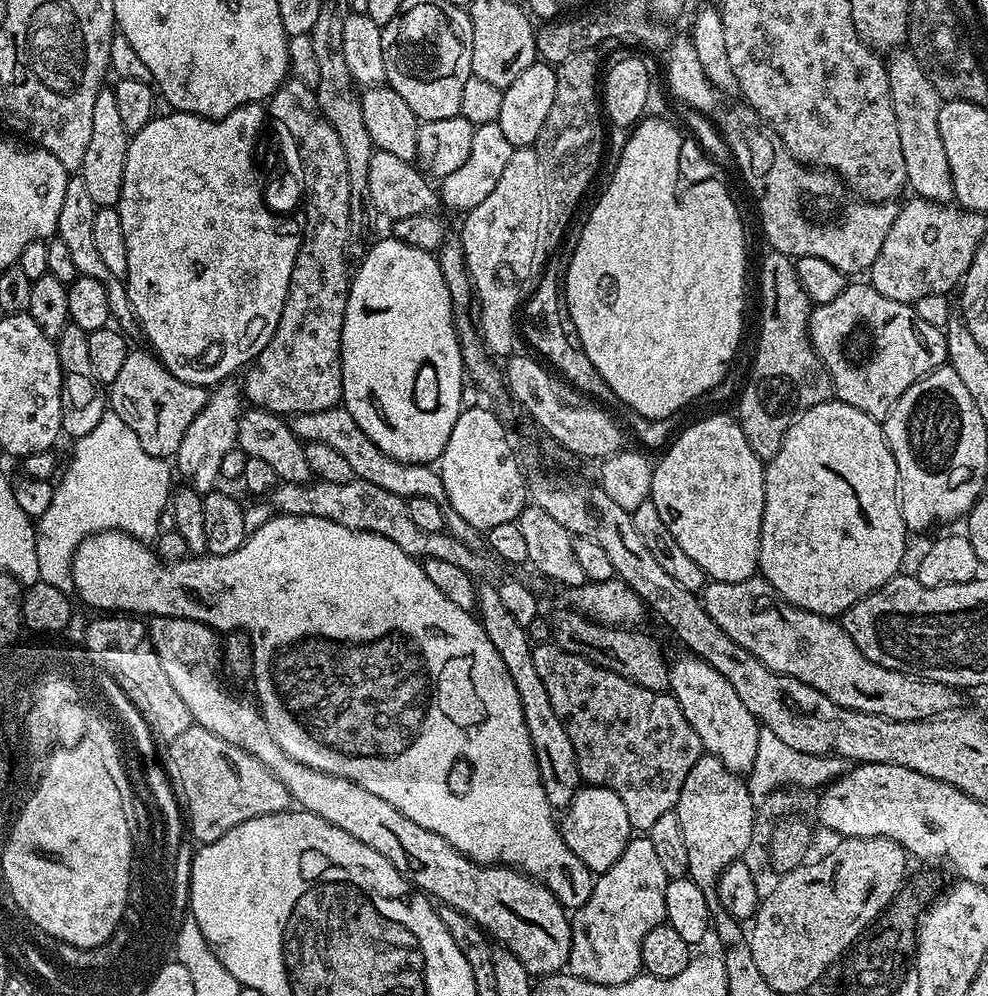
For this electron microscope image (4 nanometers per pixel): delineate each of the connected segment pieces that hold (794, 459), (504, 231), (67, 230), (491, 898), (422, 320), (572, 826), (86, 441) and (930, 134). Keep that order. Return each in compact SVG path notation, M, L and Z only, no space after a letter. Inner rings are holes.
M835 398L806 410L801 416L797 416L790 430L786 430L778 454L774 454L774 458L767 461L764 470L764 509L758 546L759 575L763 576L766 582L770 582L777 596L793 604L795 608L829 618L843 617L844 612L850 610L859 600L866 598L874 590L886 586L886 582L901 575L903 568L900 567L904 564L904 543L910 539L910 533L902 518L899 491L898 466L894 462L894 454L884 437L881 421Z
M584 48L580 52L574 53L570 58L566 58L561 64L555 65L558 90L554 90L554 106L550 106L550 114L546 114L546 122L542 126L542 134L538 134L534 147L512 149L510 162L506 162L506 170L502 170L502 178L498 178L498 183L494 185L494 191L481 204L474 206L474 210L470 210L463 217L464 225L460 228L458 239L464 251L466 266L472 279L472 291L475 301L478 303L478 308L480 304L480 316L478 312L480 337L484 341L484 347L488 349L493 357L507 358L517 355L516 336L518 340L518 317L521 315L524 301L531 296L532 289L535 288L536 282L539 280L540 274L544 271L544 266L548 262L548 257L555 250L556 243L564 237L564 230L568 227L569 217L567 215L560 215L558 211L554 210L554 207L574 207L583 198L584 191L591 186L592 179L595 178L596 171L600 168L600 159L604 156L604 128L606 129L606 124L602 119L602 100L598 95L598 69L601 67L602 60L599 60L596 54L598 54L596 48Z
M78 174L69 175L66 182L66 195L62 197L62 211L58 213L56 235L62 238L62 243L72 255L74 266L78 266L80 275L98 278L98 282L102 282L102 286L106 286L106 294L110 297L110 314L115 327L125 334L132 334L132 331L134 333L137 331L138 325L130 306L125 281L121 277L110 274L110 270L103 264L102 257L99 256L94 242L94 214L96 210L96 203L88 192L86 182L82 182L82 178Z
M169 616L151 617L148 624L148 636L152 639L154 650L158 654L158 662L162 662L162 671L170 677L170 686L186 702L186 707L190 709L193 721L201 724L210 734L218 734L218 738L226 738L234 746L246 750L270 774L274 774L282 786L292 795L293 801L303 811L310 814L318 814L318 818L326 818L338 830L346 830L346 834L351 834L358 838L358 842L366 842L370 850L378 850L382 858L386 858L403 874L413 889L427 894L433 901L440 904L449 904L454 910L466 914L484 930L497 945L503 946L513 956L526 966L526 970L533 977L551 976L552 973L561 971L568 963L570 954L570 938L572 937L572 926L569 913L546 886L542 886L538 881L527 876L525 872L518 872L515 868L505 868L502 864L479 864L470 857L462 855L446 838L438 838L438 834L430 834L430 830L422 830L418 822L410 822L406 814L394 810L386 798L378 798L378 794L370 794L370 790L362 790L358 782L338 778L334 774L326 774L322 770L314 770L286 754L278 742L274 742L274 734L270 734L270 726L266 726L264 715L260 713L260 706L255 699L244 696L230 696L222 684L222 640L216 629L208 624L203 624L197 620L187 620L186 618L170 618Z
M395 238L380 240L364 256L348 285L346 314L342 322L342 407L382 450L403 464L435 465L440 459L450 430L461 414L466 373L456 337L456 321L450 292L442 278L439 259L426 250L406 246Z
M591 786L581 787L576 797L563 809L559 826L566 846L570 846L570 850L574 850L574 854L578 854L578 858L582 858L582 862L594 874L610 870L610 866L622 858L622 850L626 850L634 835L630 818L626 815L626 806L622 806L622 798L618 798L614 790Z
M111 410L74 447L64 477L62 472L55 481L49 509L35 521L40 579L67 593L73 591L72 559L86 537L95 532L125 532L138 540L155 541L162 528L160 515L165 515L174 491L173 465L146 454L138 434Z
M896 50L887 57L890 102L894 102L894 118L898 118L898 138L902 142L902 159L906 161L907 187L913 188L921 200L947 204L954 197L950 178L950 162L946 162L946 149L942 147L942 134L938 131L938 114L942 103L938 90L922 70L910 50Z

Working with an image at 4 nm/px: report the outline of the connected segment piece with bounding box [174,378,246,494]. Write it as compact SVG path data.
M229 378L209 391L206 406L202 406L198 418L194 418L186 434L182 434L182 442L174 457L174 468L179 479L181 476L184 479L181 481L191 486L195 492L207 494L221 483L219 471L222 461L226 454L237 447L240 439L240 418L245 408L241 385L235 379Z

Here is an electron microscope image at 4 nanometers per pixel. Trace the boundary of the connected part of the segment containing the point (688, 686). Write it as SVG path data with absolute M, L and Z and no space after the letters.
M684 654L681 660L671 661L668 688L670 695L680 704L682 714L686 714L686 722L694 726L701 749L707 755L721 760L732 772L749 773L755 762L762 725L754 718L754 714L750 714L750 710L746 710L734 686L730 686L730 682L726 682L726 678L722 678L714 666L694 655Z

